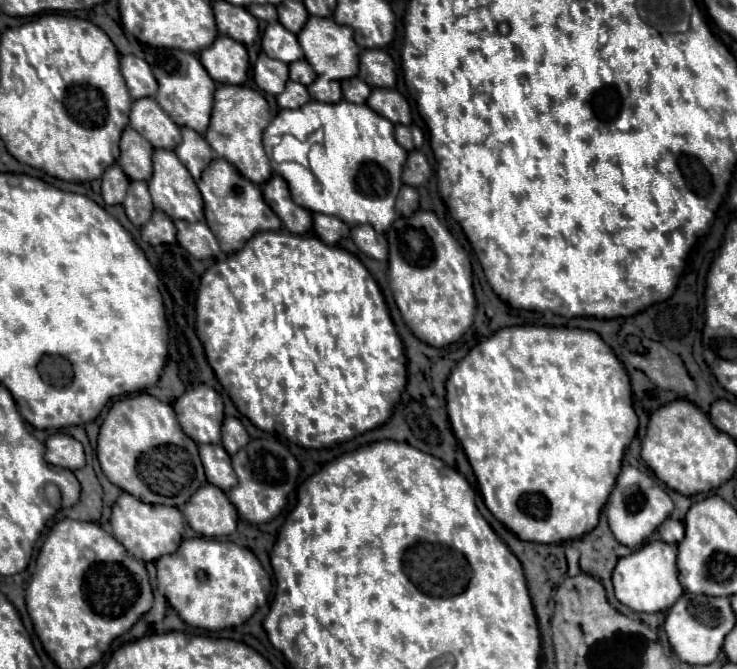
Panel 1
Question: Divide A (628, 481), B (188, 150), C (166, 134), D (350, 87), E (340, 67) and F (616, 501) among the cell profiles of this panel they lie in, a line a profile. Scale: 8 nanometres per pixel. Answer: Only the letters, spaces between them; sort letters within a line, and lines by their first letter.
A F
B
C
D
E

